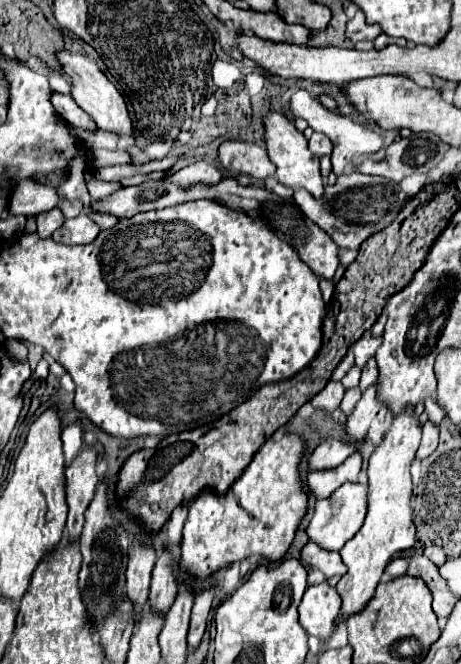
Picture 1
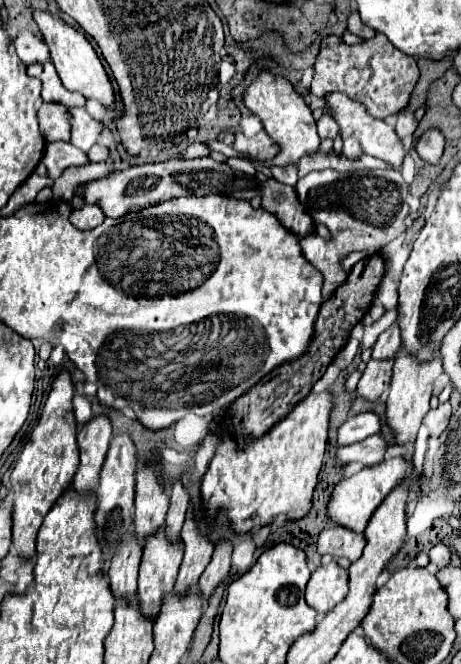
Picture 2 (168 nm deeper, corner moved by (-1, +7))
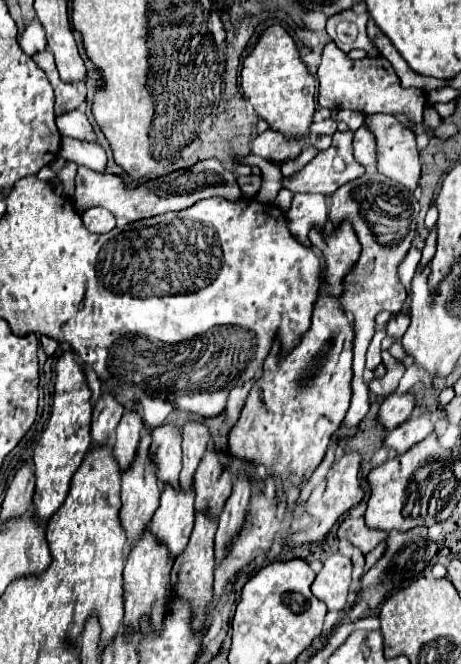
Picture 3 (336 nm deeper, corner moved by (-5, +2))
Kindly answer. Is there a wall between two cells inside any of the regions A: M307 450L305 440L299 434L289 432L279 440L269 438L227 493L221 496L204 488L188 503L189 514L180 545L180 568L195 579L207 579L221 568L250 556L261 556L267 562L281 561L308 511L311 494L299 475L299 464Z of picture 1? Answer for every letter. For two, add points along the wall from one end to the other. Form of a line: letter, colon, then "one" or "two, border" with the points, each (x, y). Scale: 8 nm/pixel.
A: one

